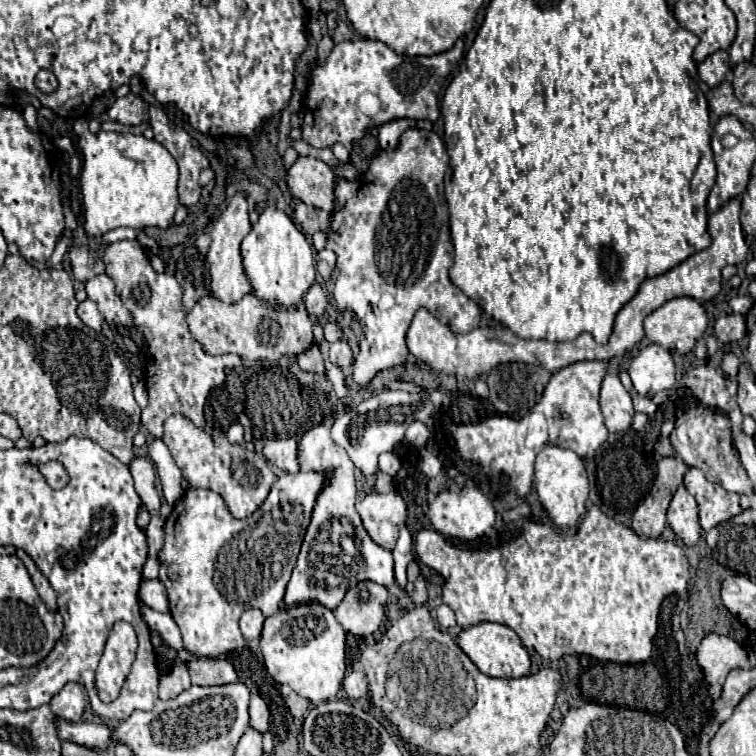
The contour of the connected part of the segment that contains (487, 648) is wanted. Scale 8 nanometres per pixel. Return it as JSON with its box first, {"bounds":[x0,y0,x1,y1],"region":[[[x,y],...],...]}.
{"bounds":[458,622,530,678],"region":[[[480,622],[476,626],[470,626],[466,630],[460,632],[458,636],[458,646],[466,652],[466,656],[478,666],[480,672],[488,674],[488,676],[512,676],[512,678],[520,678],[530,674],[530,656],[526,652],[526,648],[522,646],[518,634],[504,626],[504,624],[494,624],[494,622]]]}

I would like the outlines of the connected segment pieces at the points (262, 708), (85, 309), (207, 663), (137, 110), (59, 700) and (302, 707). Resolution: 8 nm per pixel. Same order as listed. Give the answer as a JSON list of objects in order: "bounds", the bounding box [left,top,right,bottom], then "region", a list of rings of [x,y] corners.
[{"bounds":[250,694,270,734],"region":[[[252,694],[250,698],[250,726],[260,734],[268,732],[268,726],[270,726],[268,704],[258,694]]]},{"bounds":[78,300,104,332],"region":[[[84,300],[84,302],[78,304],[78,316],[80,316],[80,320],[82,320],[88,328],[92,328],[92,330],[96,330],[96,332],[102,330],[104,316],[100,314],[98,306],[96,306],[92,300]]]},{"bounds":[188,657,238,686],"region":[[[230,657],[226,658],[190,658],[188,660],[192,684],[198,686],[222,686],[222,684],[232,684],[238,682],[236,670]]]},{"bounds":[108,94,148,126],"region":[[[128,94],[112,104],[108,116],[124,126],[140,126],[148,122],[148,104],[140,96]]]},{"bounds":[50,682,86,722],"region":[[[66,682],[64,688],[50,700],[52,712],[68,722],[78,722],[82,718],[84,706],[86,706],[86,692],[84,686],[78,682]]]},{"bounds":[280,686,310,718],"region":[[[282,686],[280,688],[280,694],[282,694],[282,698],[284,698],[284,702],[286,702],[286,706],[288,706],[288,710],[290,710],[290,714],[294,716],[294,718],[302,718],[308,710],[310,710],[310,702],[306,700],[306,698],[300,698],[294,690],[290,690],[288,686]]]}]

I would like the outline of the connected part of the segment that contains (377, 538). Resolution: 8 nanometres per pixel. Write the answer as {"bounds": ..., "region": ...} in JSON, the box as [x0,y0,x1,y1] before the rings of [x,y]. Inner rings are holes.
{"bounds":[356,490,406,550],"region":[[[394,490],[388,494],[370,492],[356,502],[356,512],[370,538],[382,548],[394,550],[398,532],[406,524],[406,504],[402,496]]]}

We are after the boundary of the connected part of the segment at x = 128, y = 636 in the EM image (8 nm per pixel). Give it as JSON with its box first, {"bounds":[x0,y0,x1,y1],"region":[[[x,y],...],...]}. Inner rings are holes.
{"bounds":[94,622,138,702],"region":[[[128,622],[114,624],[94,678],[94,686],[102,702],[112,702],[122,690],[122,684],[136,656],[136,648],[138,640],[134,628]]]}

